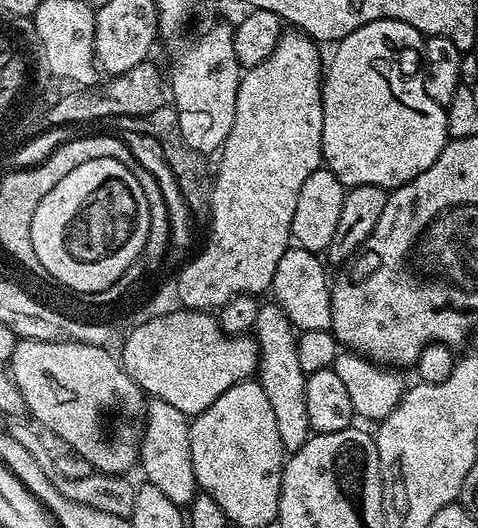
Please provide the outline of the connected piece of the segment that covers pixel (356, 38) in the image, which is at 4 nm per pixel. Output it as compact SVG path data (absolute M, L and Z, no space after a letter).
M376 20L359 26L336 41L333 57L328 57L321 85L323 134L321 159L346 189L379 186L392 190L411 182L444 150L449 140L445 109L427 98L423 57L426 37L415 26L398 20Z

